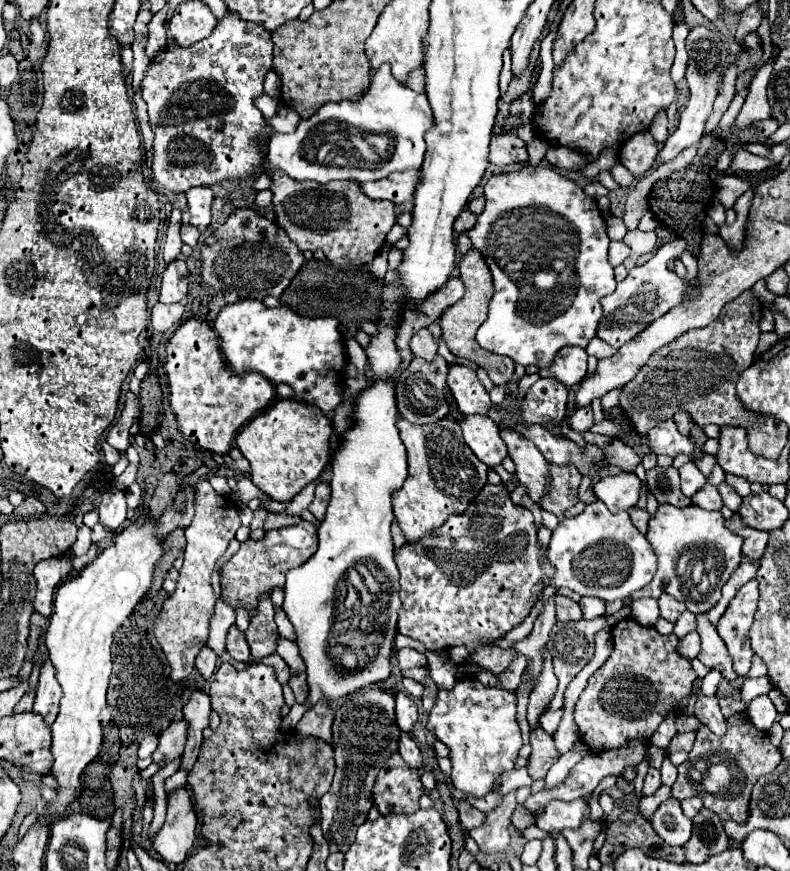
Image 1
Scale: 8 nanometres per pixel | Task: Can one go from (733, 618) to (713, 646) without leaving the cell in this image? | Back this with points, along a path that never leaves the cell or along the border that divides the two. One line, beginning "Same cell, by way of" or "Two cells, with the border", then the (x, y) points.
Two cells, with the border (717, 626), (718, 633), (726, 644), (733, 661), (733, 668), (738, 677)

